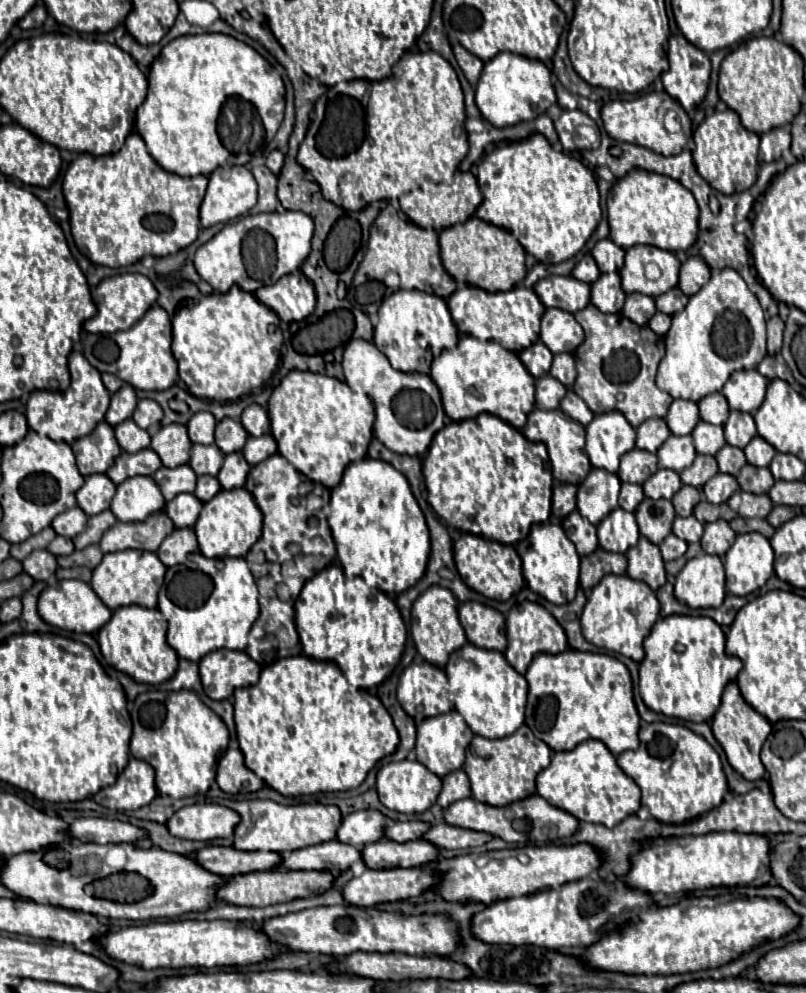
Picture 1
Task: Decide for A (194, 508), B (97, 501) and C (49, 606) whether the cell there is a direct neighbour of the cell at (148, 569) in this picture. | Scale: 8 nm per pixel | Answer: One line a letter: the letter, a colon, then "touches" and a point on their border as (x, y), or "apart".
A: apart
B: apart
C: touches (99, 597)

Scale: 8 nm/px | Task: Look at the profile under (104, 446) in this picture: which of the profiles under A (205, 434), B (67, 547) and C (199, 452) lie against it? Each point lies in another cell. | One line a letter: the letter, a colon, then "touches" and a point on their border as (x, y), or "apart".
A: apart
B: apart
C: apart

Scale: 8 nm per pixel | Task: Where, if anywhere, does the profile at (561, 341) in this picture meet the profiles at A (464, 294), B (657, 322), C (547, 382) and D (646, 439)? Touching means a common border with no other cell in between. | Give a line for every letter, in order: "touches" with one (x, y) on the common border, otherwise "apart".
A: touches (539, 324)
B: apart
C: apart
D: apart

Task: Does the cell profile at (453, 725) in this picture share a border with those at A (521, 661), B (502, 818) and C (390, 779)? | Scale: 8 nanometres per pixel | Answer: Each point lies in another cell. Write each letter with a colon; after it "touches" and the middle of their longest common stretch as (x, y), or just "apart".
A: apart
B: apart
C: touches (427, 767)

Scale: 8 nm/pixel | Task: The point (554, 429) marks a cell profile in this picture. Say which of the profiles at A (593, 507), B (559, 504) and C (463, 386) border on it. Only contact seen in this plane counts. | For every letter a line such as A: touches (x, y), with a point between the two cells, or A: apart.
A: touches (585, 477)
B: touches (566, 482)
C: touches (527, 417)

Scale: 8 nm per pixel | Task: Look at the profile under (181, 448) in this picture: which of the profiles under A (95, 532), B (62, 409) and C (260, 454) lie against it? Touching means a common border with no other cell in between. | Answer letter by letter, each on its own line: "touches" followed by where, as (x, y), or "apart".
A: apart
B: apart
C: apart

